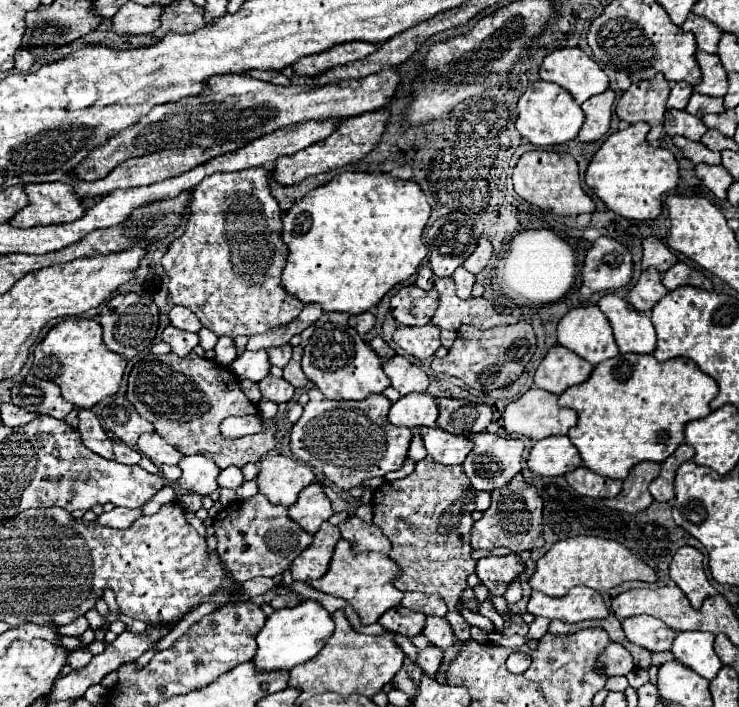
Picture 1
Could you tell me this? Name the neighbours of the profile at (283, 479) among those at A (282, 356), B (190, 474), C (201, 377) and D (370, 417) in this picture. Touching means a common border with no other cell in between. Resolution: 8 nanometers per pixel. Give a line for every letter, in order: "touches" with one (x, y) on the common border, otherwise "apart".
A: apart
B: apart
C: touches (264, 456)
D: touches (302, 462)

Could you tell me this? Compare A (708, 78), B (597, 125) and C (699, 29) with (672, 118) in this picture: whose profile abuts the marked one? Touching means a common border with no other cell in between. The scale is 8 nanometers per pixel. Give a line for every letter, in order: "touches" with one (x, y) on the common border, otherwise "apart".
A: apart
B: apart
C: apart

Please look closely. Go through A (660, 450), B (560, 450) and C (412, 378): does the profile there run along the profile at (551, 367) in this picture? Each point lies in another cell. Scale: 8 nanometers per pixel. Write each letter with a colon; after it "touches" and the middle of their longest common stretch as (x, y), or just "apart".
A: touches (577, 383)
B: apart
C: apart

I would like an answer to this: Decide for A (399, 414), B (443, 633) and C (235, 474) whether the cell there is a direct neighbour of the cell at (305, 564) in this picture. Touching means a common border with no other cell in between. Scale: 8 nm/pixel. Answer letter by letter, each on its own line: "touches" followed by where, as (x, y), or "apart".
A: apart
B: apart
C: apart

